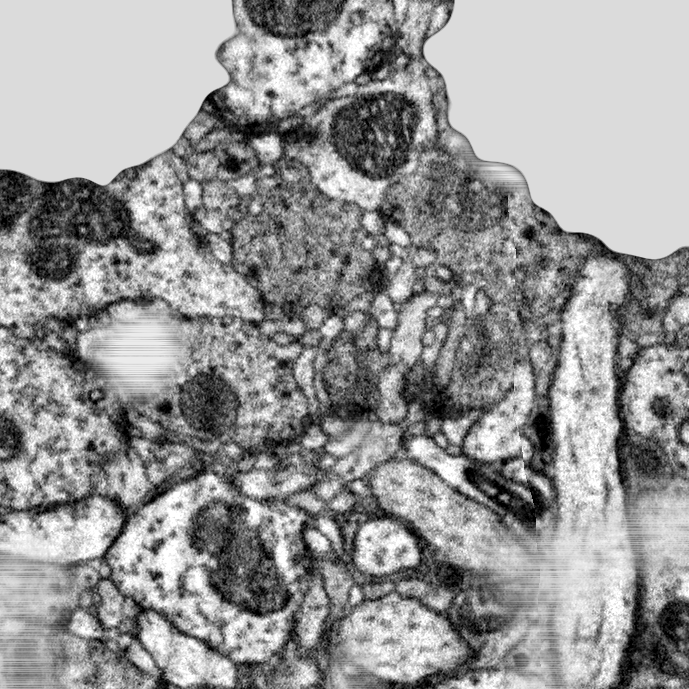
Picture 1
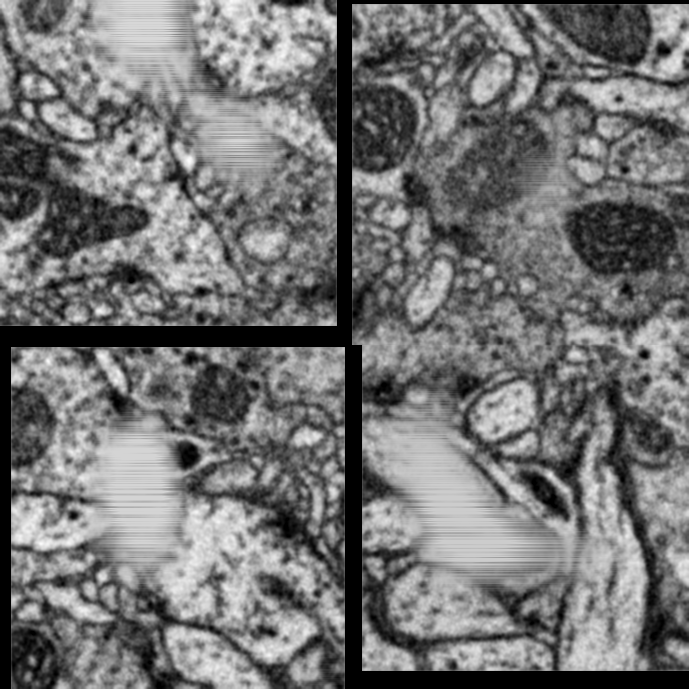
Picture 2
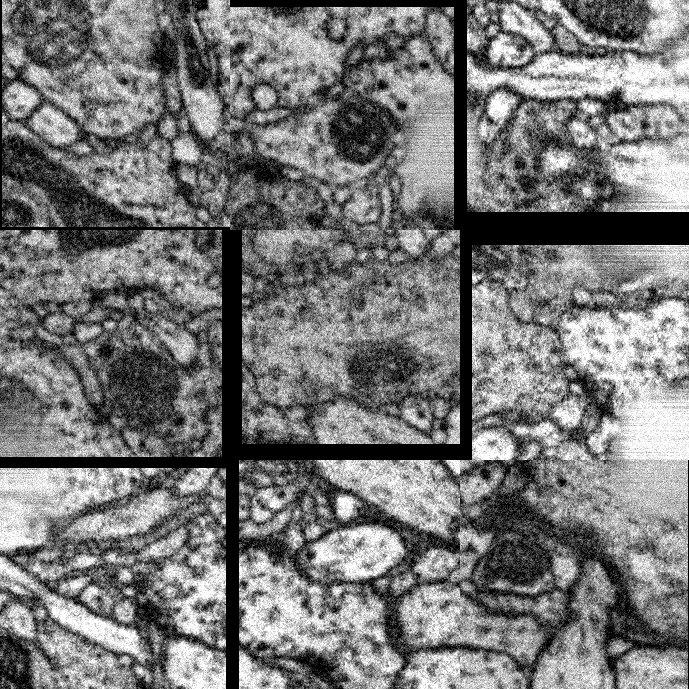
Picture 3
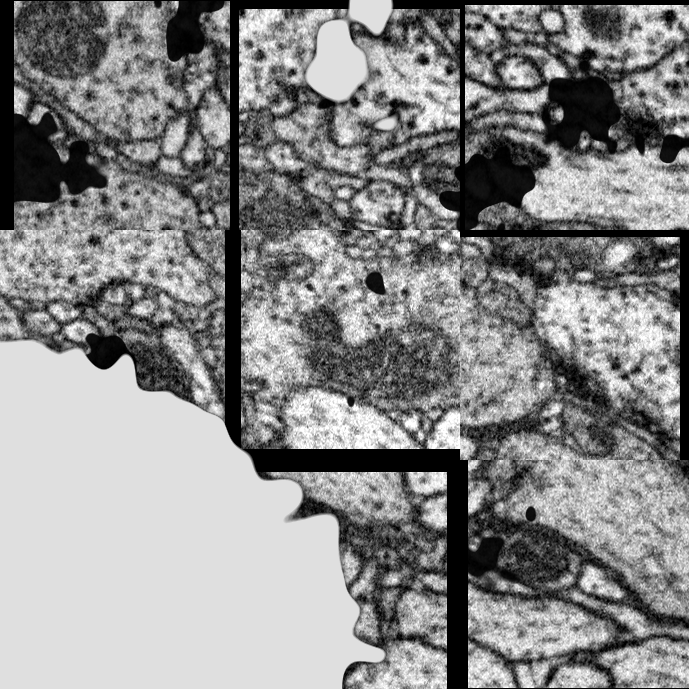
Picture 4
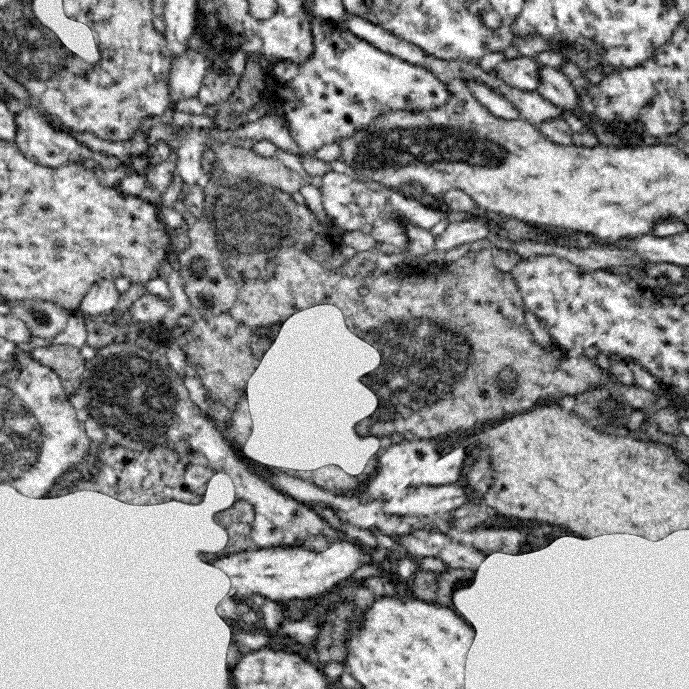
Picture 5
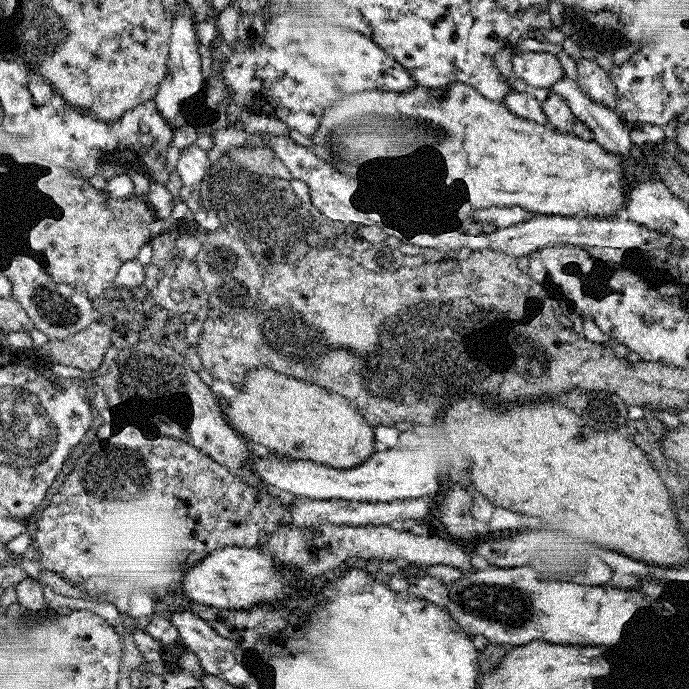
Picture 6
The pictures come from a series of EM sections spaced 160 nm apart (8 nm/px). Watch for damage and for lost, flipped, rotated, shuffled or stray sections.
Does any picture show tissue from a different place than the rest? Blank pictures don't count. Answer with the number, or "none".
none

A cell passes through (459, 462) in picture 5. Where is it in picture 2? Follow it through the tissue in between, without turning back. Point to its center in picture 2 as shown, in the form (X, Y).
(515, 407)

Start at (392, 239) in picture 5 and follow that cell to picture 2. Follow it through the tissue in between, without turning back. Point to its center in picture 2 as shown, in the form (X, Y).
(389, 212)

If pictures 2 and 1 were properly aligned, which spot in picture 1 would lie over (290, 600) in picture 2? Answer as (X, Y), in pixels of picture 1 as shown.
(280, 609)

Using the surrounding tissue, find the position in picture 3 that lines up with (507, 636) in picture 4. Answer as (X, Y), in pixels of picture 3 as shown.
(497, 638)

